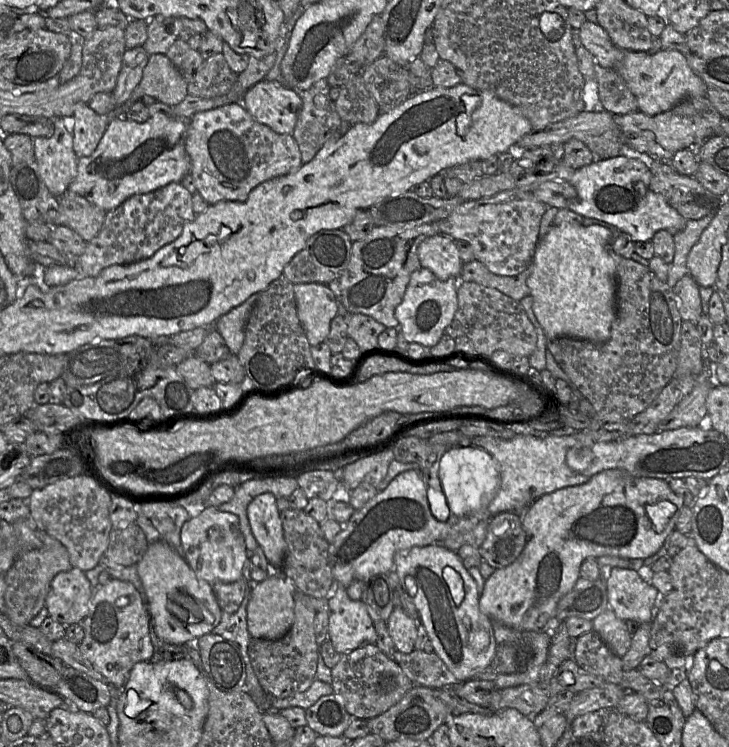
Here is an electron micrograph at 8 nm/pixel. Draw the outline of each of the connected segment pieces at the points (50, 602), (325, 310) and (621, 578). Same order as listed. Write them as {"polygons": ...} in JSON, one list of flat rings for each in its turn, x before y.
{"polygons":[[[72,567,51,581,45,609,51,618,65,626,81,624,89,612,94,589,85,572]],[[294,284,297,314,311,346,327,338,333,318,338,314,338,299,328,285]],[[611,568,605,583,608,594,608,609,611,609,617,617,624,621,634,620,640,624,653,621,661,596,654,586,639,576,637,571]]]}

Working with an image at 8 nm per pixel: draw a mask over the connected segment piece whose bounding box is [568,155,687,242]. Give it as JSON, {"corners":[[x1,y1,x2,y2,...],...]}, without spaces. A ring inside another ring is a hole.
{"corners":[[618,155,606,159,594,160,592,163,575,169,568,181,577,191,578,199,569,205,570,210,586,218,595,218,609,224,613,230,628,234,635,242,651,241,659,230,667,230,672,235,682,230,687,219,671,207,665,198,649,189,651,172,641,161]]}

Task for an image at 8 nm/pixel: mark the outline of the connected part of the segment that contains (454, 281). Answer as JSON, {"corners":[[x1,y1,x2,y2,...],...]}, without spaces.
{"corners":[[421,267,413,272,401,303,395,309,404,338,432,348,445,335,446,327,454,320,458,308,458,278,438,279,430,270]]}

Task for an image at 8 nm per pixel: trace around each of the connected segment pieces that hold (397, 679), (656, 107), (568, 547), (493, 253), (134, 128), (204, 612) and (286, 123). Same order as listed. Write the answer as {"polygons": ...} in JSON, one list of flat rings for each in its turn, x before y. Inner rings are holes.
{"polygons":[[[375,644,342,655,331,671,334,695,341,697,347,712,356,719,368,720,386,712,414,686,397,663]],[[586,21,578,31,582,45,592,54,596,63,617,71,625,80,637,99,637,111,656,115,672,109,688,98,707,96,707,85,678,50,660,49,655,53,624,50,613,44,608,33,599,24,590,21]],[[618,469,604,470,584,484,539,497,523,511,516,512,527,534,526,545,516,561,495,570,485,580,479,596,480,611,517,631,550,632,551,625,555,624,558,603,580,578,580,566,585,559,607,555,629,559,652,556,675,529,684,506,684,498,674,493,666,480,636,478]],[[503,191,491,197,467,200,437,224,441,235,466,241,475,260,482,262,490,272,515,276,532,261,539,242,541,219,547,208,531,191]],[[157,113,143,122,137,123,124,117,112,118,95,151,87,157,78,158,77,174,68,190,84,197,93,205,106,212,117,208,136,194,155,191,169,183,180,183,188,175,190,161,184,145,188,121]],[[164,541,148,545,137,563,137,572,147,597,148,612,157,637,170,644,194,643,220,623,222,610,210,583,199,578,183,555]],[[262,80,247,90,241,105,257,122,278,134,292,135,302,100,294,89]]]}

